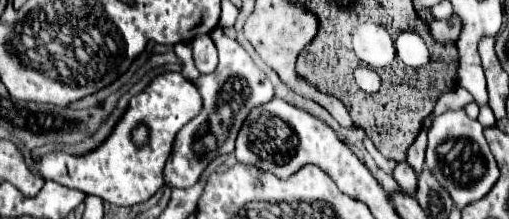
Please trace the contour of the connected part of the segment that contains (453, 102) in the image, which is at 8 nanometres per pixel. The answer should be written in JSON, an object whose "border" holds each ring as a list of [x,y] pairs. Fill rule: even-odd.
{"border":[[[455,87],[453,91],[449,91],[449,93],[445,93],[445,95],[439,97],[439,101],[437,101],[437,105],[435,105],[435,109],[433,109],[433,113],[425,119],[423,127],[429,129],[429,125],[431,125],[431,121],[433,121],[435,115],[445,113],[445,111],[449,111],[449,109],[459,109],[459,107],[463,109],[463,107],[465,107],[467,103],[471,103],[471,101],[473,101],[471,93],[467,93],[463,87]]]}

